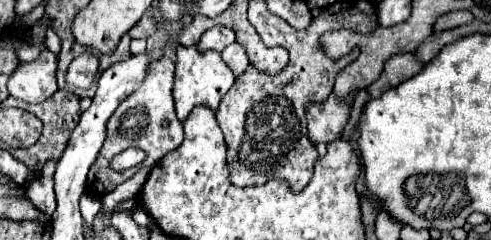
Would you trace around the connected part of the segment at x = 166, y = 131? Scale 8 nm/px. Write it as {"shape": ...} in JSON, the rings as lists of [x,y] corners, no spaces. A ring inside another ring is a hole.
{"shape":[[[161,57],[161,59],[157,59],[157,61],[151,61],[151,65],[147,67],[147,75],[145,75],[145,79],[143,79],[143,85],[141,85],[135,93],[131,93],[131,95],[115,109],[115,113],[109,117],[109,121],[107,121],[107,139],[105,139],[105,143],[103,143],[103,149],[101,149],[97,161],[91,165],[91,171],[89,171],[89,183],[87,183],[87,185],[89,185],[91,191],[95,191],[97,195],[109,193],[109,191],[115,189],[119,183],[123,183],[125,179],[129,179],[141,165],[153,167],[153,165],[159,161],[159,157],[167,155],[169,151],[173,151],[173,149],[177,149],[177,147],[181,145],[181,141],[183,141],[183,125],[181,125],[181,121],[175,117],[175,109],[173,109],[173,97],[171,97],[173,77],[175,77],[175,63],[173,63],[171,59]],[[163,119],[169,121],[167,127],[163,127]],[[129,147],[139,147],[139,149],[143,149],[143,151],[147,153],[145,161],[143,161],[141,165],[133,167],[133,169],[127,169],[127,171],[113,171],[113,169],[109,169],[109,161],[111,161],[117,153],[121,153],[121,151],[125,151],[125,149],[129,149]]]}

